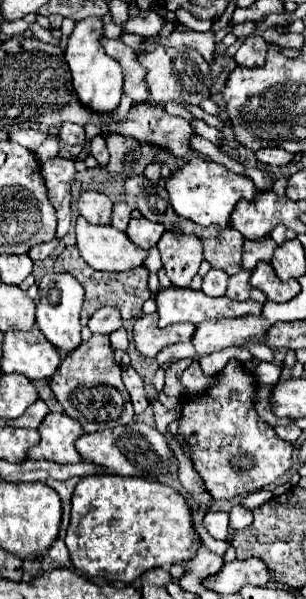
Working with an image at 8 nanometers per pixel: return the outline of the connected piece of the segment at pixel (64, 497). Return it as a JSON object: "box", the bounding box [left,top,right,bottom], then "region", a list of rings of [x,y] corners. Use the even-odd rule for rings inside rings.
{"box":[45,478,79,532],"region":[[[69,478],[65,482],[59,482],[59,480],[47,480],[45,484],[49,484],[59,496],[61,496],[61,502],[63,502],[63,518],[61,518],[61,532],[67,530],[69,526],[69,512],[71,512],[71,496],[73,496],[73,490],[77,486],[79,478]]]}

